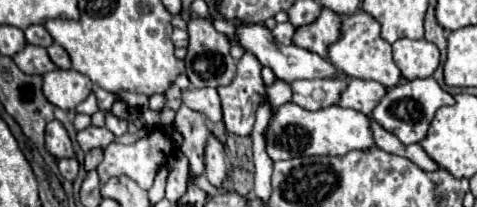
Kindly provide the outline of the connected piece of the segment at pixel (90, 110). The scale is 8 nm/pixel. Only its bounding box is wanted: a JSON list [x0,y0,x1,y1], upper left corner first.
[76,92,98,116]

